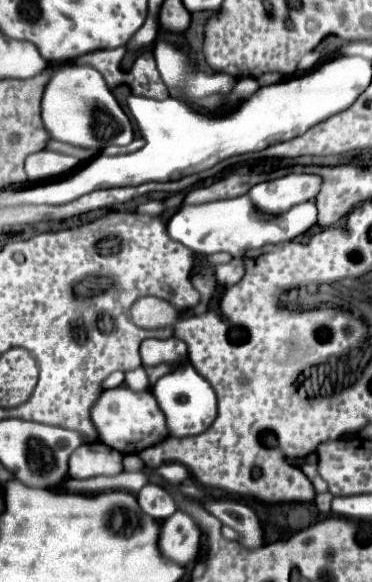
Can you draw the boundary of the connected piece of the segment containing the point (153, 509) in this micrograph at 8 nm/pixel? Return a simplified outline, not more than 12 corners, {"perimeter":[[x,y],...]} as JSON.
{"perimeter":[[160,485],[140,489],[138,503],[160,521],[178,511],[174,497]]}

